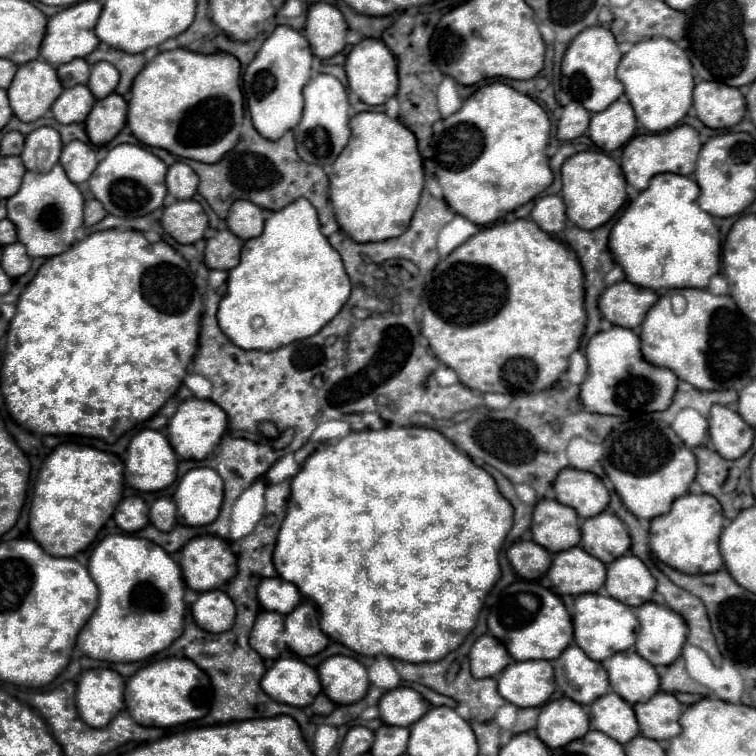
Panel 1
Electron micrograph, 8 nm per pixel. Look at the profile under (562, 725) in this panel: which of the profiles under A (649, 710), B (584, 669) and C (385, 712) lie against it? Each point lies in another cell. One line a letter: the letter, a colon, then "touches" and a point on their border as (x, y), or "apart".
A: apart
B: touches (575, 701)
C: apart

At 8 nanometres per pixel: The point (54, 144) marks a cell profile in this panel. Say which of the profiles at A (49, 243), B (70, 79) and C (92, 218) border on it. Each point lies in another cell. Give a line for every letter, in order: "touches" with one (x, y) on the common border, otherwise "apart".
A: touches (43, 172)
B: apart
C: apart

